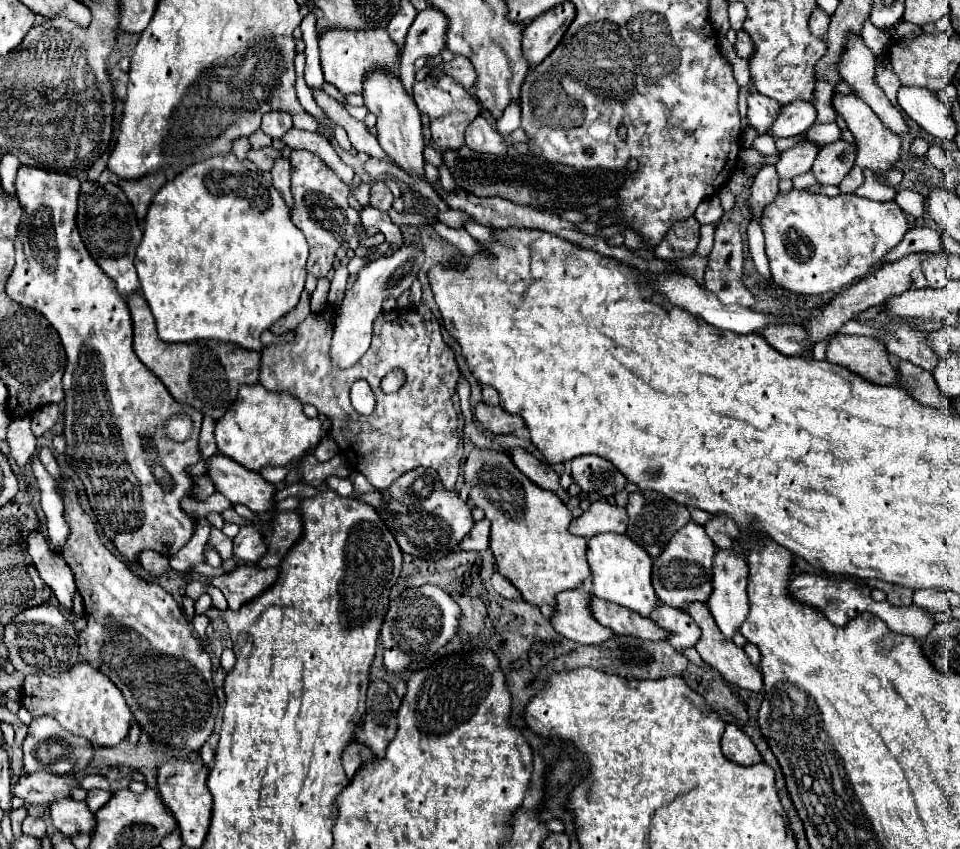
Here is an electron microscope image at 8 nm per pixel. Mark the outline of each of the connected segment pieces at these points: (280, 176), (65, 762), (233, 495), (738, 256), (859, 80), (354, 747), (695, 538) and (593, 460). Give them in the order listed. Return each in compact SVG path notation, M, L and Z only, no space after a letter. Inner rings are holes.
M286 158L276 160L276 164L274 164L274 168L270 172L272 172L274 188L284 196L286 204L290 208L294 208L294 198L292 198L292 192L290 192L290 164L288 164L288 160Z
M42 716L32 720L32 724L28 726L28 738L24 742L24 768L28 774L40 770L56 776L74 774L78 768L78 756L80 756L80 772L82 772L84 768L88 768L88 764L94 758L94 746L90 740L66 732L52 716Z
M216 454L210 460L208 474L214 480L216 490L224 494L232 504L246 504L254 514L274 510L276 488L258 472L250 472L232 458Z
M724 218L716 226L714 248L710 252L710 262L708 262L708 268L706 268L706 274L704 274L704 282L706 282L706 288L722 300L722 304L740 304L740 306L752 308L754 296L742 284L742 262L744 262L744 254L742 254L742 238L740 238L738 226L732 220Z
M850 40L850 48L846 48L846 56L842 56L844 80L878 114L878 118L882 120L882 124L886 124L886 128L904 136L908 132L904 116L890 104L882 88L876 86L874 66L876 66L876 56L868 50L864 40Z
M356 740L352 744L348 744L344 750L346 752L342 754L342 766L344 766L348 778L354 778L356 768L360 768L360 764L372 760L372 756L374 756L368 746L364 746L364 744L356 742Z
M696 522L686 524L682 532L674 534L674 540L666 546L666 552L654 560L654 572L652 572L652 584L656 596L674 608L686 608L692 602L708 602L712 592L712 558L714 558L716 546L714 542L702 532L702 526Z
M578 456L572 460L572 478L582 492L598 492L608 498L626 486L622 472L606 458Z

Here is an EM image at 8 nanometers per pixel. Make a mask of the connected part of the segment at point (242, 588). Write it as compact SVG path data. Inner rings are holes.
M242 566L230 574L210 580L210 584L224 592L230 610L238 610L242 604L254 600L256 596L260 596L260 592L268 590L270 584L276 582L278 574L278 568L264 570L254 566Z

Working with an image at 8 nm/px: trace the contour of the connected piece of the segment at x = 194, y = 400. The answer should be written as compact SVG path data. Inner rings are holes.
M130 296L128 308L132 312L132 320L134 320L134 352L140 358L140 362L150 368L160 380L162 384L168 388L168 392L174 396L174 400L178 404L186 404L192 406L196 410L200 410L204 416L212 416L214 420L222 418L228 408L234 404L236 394L240 384L256 384L258 382L258 364L260 364L260 352L246 352L244 348L234 348L234 344L218 344L214 340L200 340L198 344L166 344L158 338L156 334L156 324L154 324L154 316L148 308L148 302L142 296Z

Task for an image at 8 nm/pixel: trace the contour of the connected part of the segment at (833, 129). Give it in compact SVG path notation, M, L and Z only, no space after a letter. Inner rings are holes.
M826 122L826 124L814 124L812 128L808 128L804 132L806 138L816 140L818 144L830 144L834 140L840 140L840 128L834 122Z

